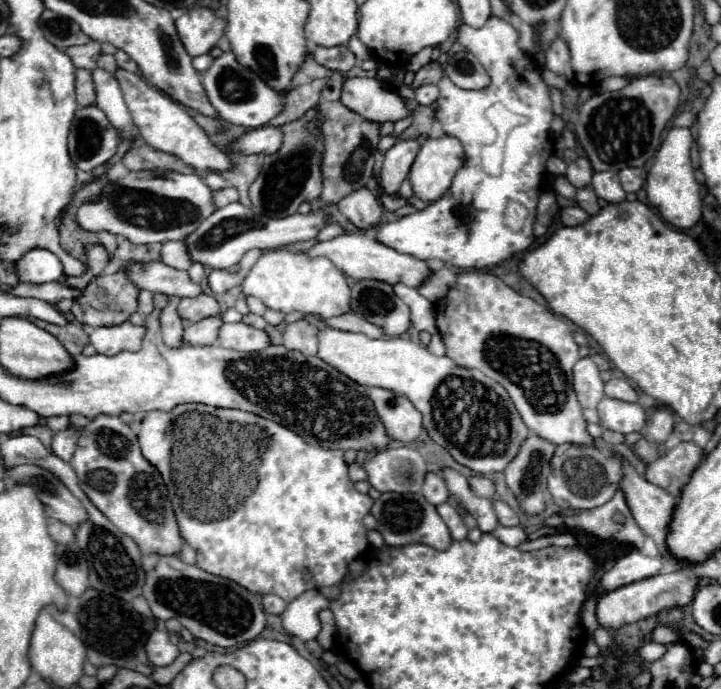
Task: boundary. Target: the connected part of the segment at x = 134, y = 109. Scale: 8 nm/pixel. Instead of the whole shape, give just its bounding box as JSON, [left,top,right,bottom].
[114,68,232,172]

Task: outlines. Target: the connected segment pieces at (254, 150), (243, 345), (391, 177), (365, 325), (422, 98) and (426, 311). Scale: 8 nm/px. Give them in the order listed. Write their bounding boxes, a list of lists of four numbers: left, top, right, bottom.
[[230,126,282,154],[218,322,270,352],[380,140,420,194],[320,314,382,338],[414,84,438,106],[394,284,438,334]]

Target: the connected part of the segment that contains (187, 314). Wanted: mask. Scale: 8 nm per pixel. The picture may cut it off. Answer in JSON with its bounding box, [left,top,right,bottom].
[178,294,220,322]

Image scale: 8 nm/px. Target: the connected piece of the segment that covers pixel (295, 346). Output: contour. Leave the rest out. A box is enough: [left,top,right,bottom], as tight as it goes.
[284,320,318,356]

